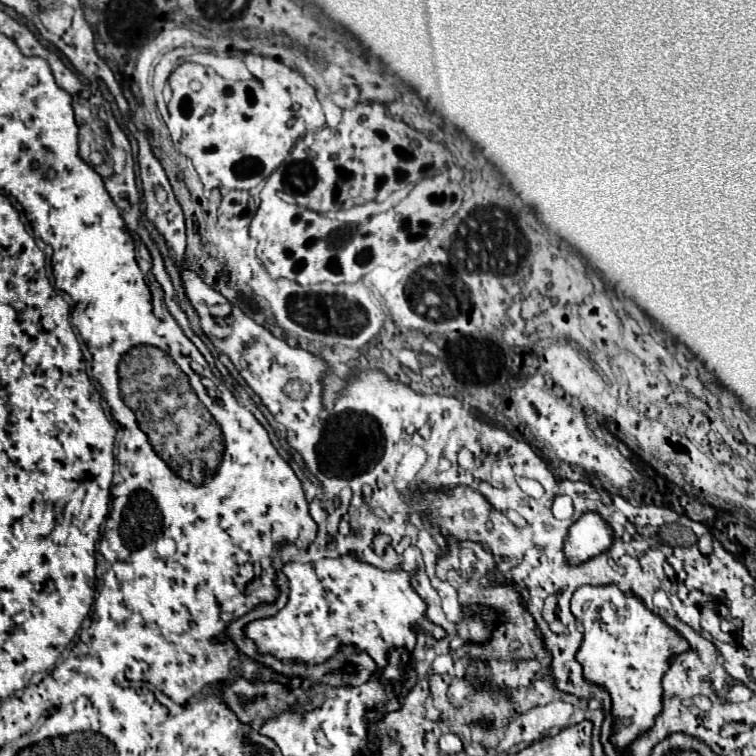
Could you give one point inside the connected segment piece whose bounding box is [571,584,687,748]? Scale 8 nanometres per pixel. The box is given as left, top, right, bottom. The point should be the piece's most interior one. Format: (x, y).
(626, 647)

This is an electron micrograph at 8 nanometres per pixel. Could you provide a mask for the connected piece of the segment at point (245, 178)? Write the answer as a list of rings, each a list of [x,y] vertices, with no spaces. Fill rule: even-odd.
[[[279,62],[279,74],[275,74],[275,76],[271,76],[271,86],[265,86],[261,80],[251,80],[251,82],[231,82],[231,80],[225,80],[225,78],[221,78],[219,74],[215,74],[215,70],[213,68],[203,68],[203,66],[197,66],[197,64],[183,64],[183,66],[179,66],[177,68],[177,72],[171,76],[171,88],[173,88],[173,98],[171,98],[171,102],[169,102],[169,116],[171,116],[171,120],[169,120],[169,132],[171,132],[171,136],[173,136],[173,142],[175,142],[175,148],[183,154],[183,156],[187,156],[191,162],[193,162],[193,166],[195,166],[195,170],[197,170],[197,174],[199,174],[199,178],[201,178],[201,182],[203,182],[203,186],[205,188],[225,188],[225,190],[249,190],[249,188],[253,188],[253,186],[257,186],[259,182],[263,182],[273,170],[277,170],[279,166],[281,166],[281,162],[285,162],[285,158],[289,156],[289,152],[291,152],[291,148],[295,146],[295,142],[297,142],[297,138],[299,136],[303,136],[307,130],[313,130],[313,128],[321,128],[321,126],[325,126],[325,116],[323,116],[323,108],[321,108],[321,104],[319,104],[319,100],[317,100],[317,96],[315,96],[315,90],[305,82],[305,78],[299,74],[299,72],[295,72],[295,70],[289,70],[287,66],[283,66],[281,62]]]

